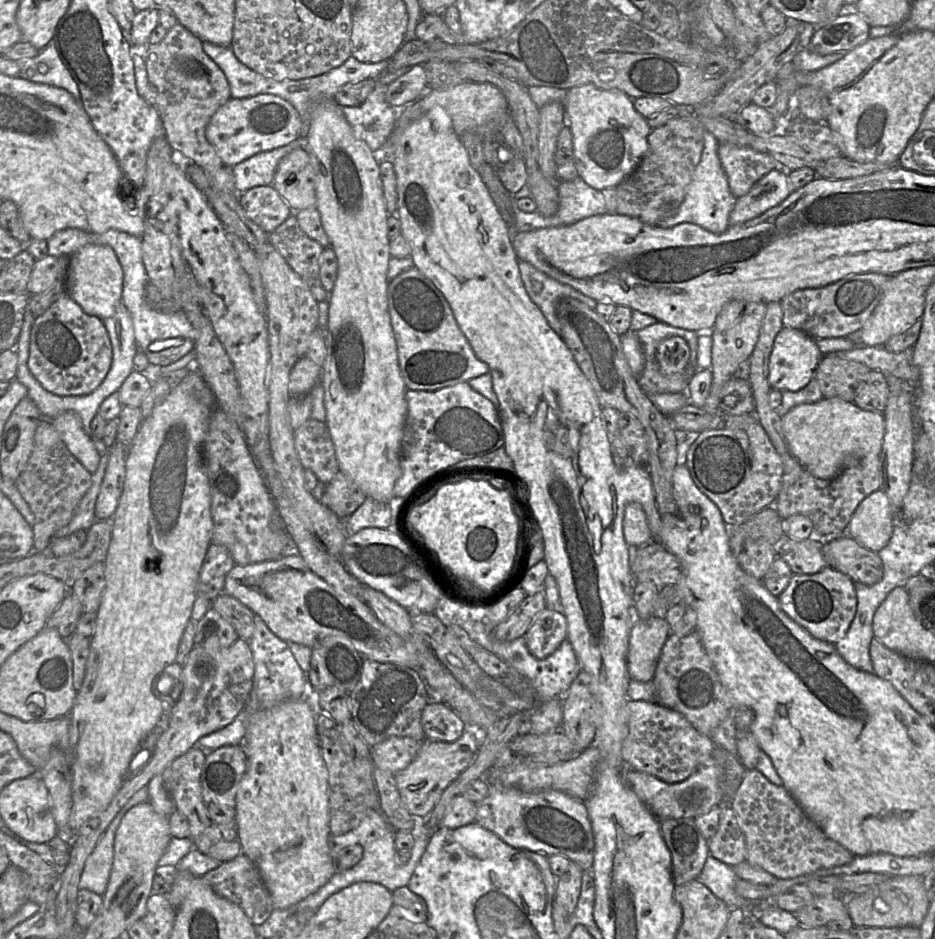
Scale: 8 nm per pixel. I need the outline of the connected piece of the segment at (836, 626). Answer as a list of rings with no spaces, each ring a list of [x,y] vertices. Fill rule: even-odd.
[[[825,567],[815,574],[794,574],[778,597],[781,609],[813,637],[836,644],[847,633],[856,613],[854,581],[844,573]]]

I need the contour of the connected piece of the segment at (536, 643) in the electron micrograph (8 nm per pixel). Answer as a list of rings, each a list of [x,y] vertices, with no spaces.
[[[543,609],[525,634],[528,650],[537,659],[547,658],[567,639],[567,620],[559,611]]]

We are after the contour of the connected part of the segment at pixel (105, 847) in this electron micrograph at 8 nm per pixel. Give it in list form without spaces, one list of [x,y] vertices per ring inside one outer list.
[[[144,786],[120,809],[100,838],[93,852],[87,858],[79,881],[79,890],[89,890],[95,894],[104,895],[114,861],[116,831],[128,810],[137,804],[147,802],[148,798],[148,789],[147,786]]]

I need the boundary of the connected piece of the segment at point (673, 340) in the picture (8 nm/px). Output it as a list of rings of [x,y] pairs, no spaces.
[[[678,336],[663,339],[656,350],[656,360],[664,374],[682,372],[687,368],[689,357],[687,342]]]

